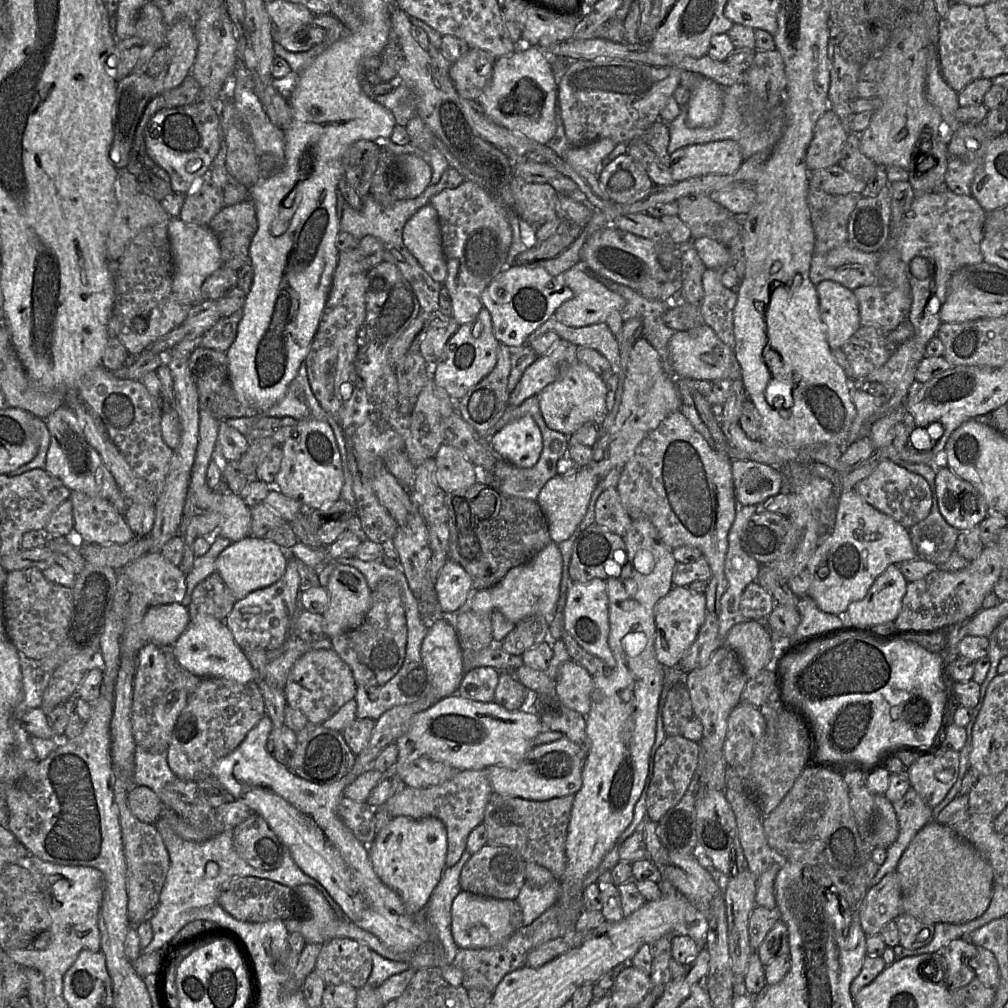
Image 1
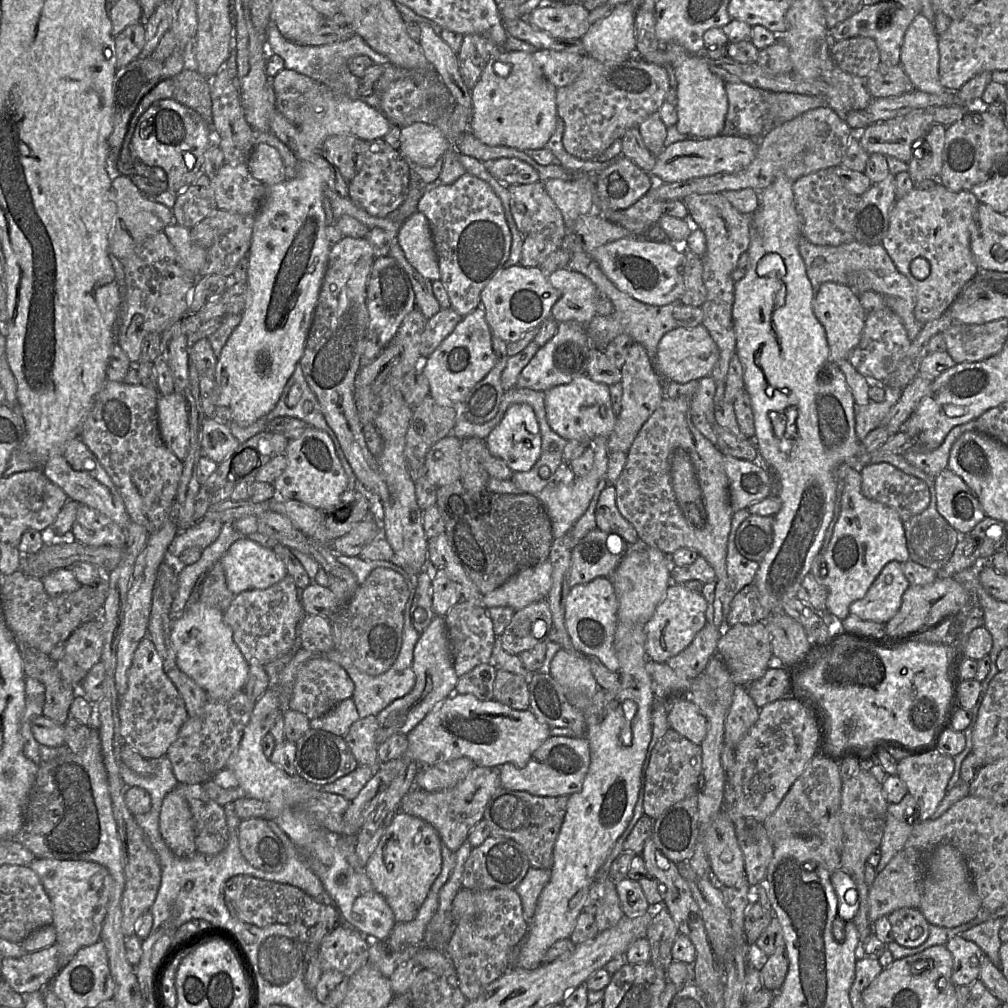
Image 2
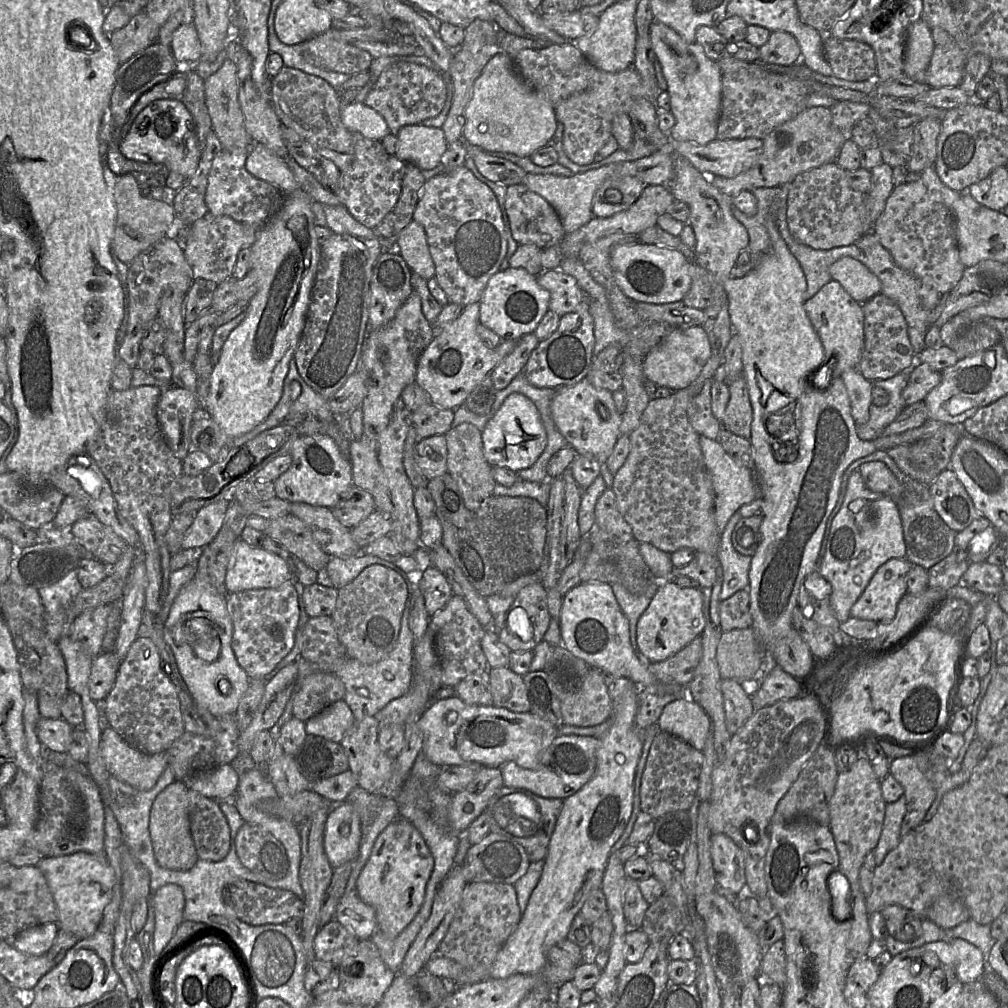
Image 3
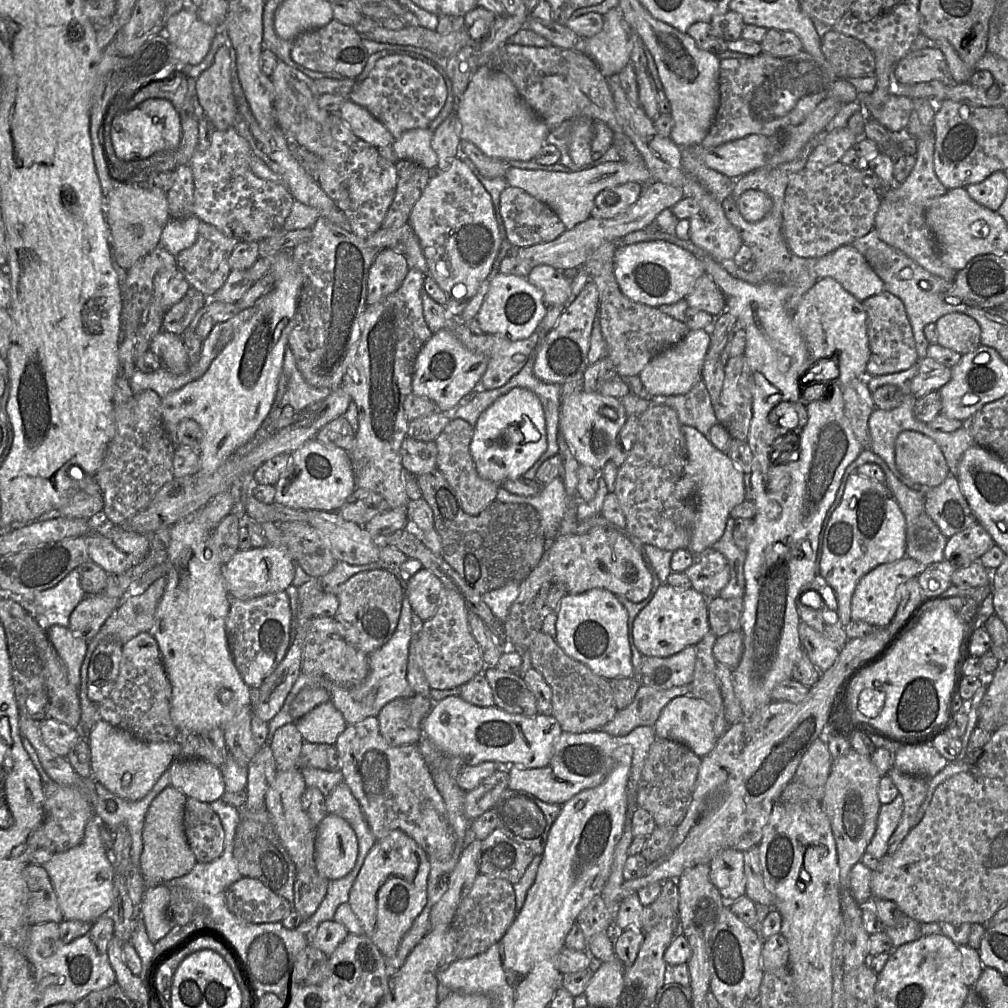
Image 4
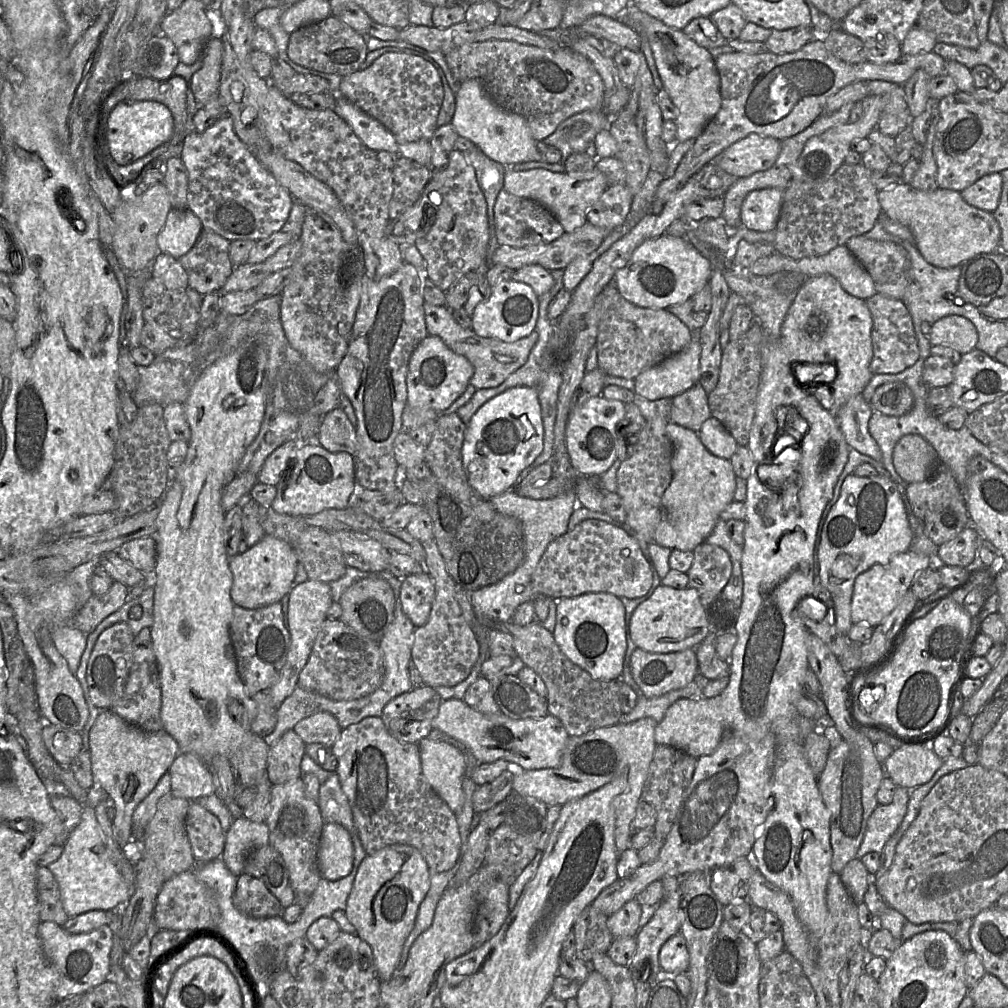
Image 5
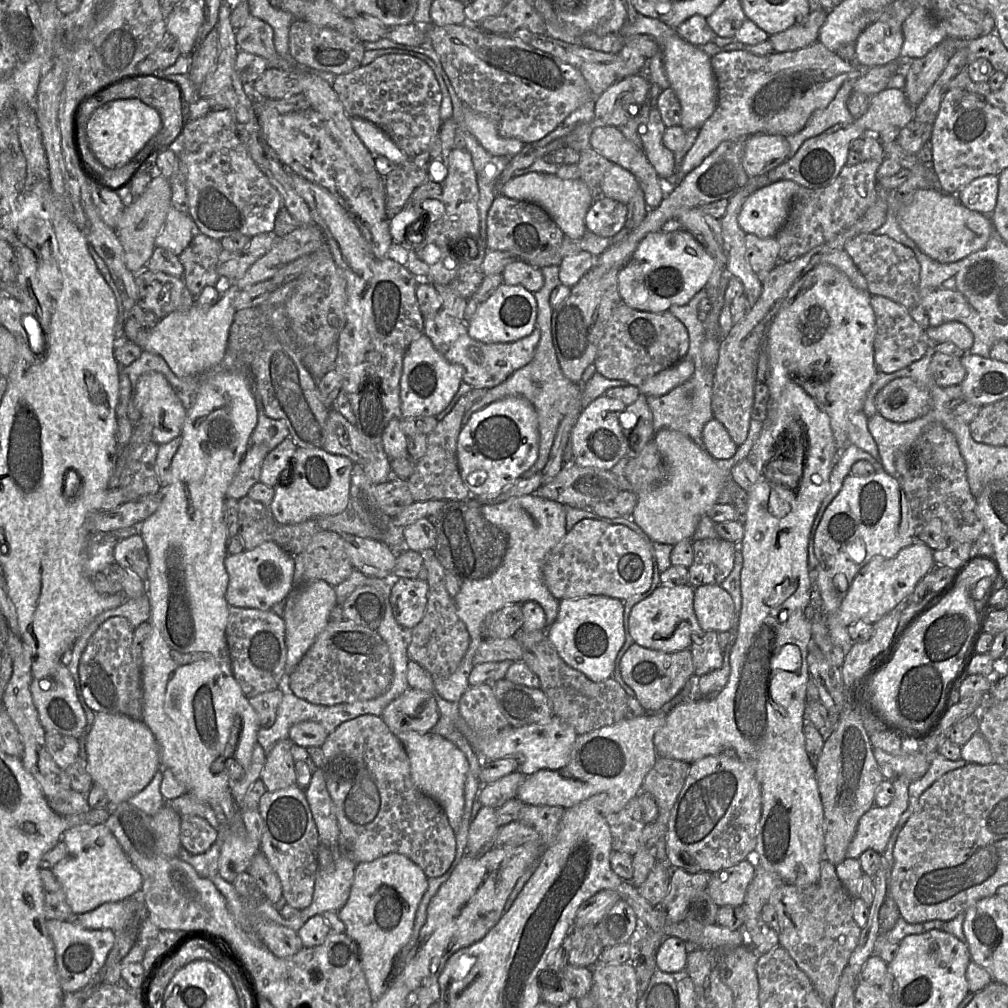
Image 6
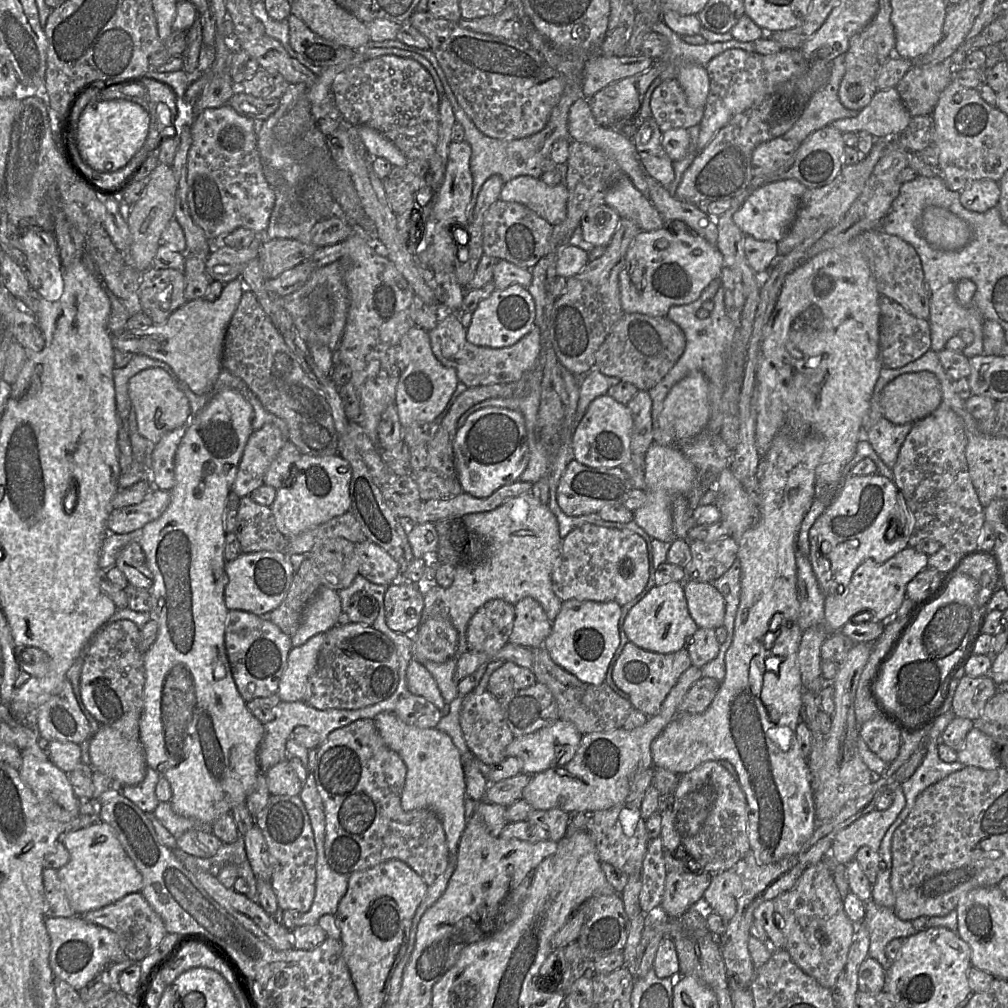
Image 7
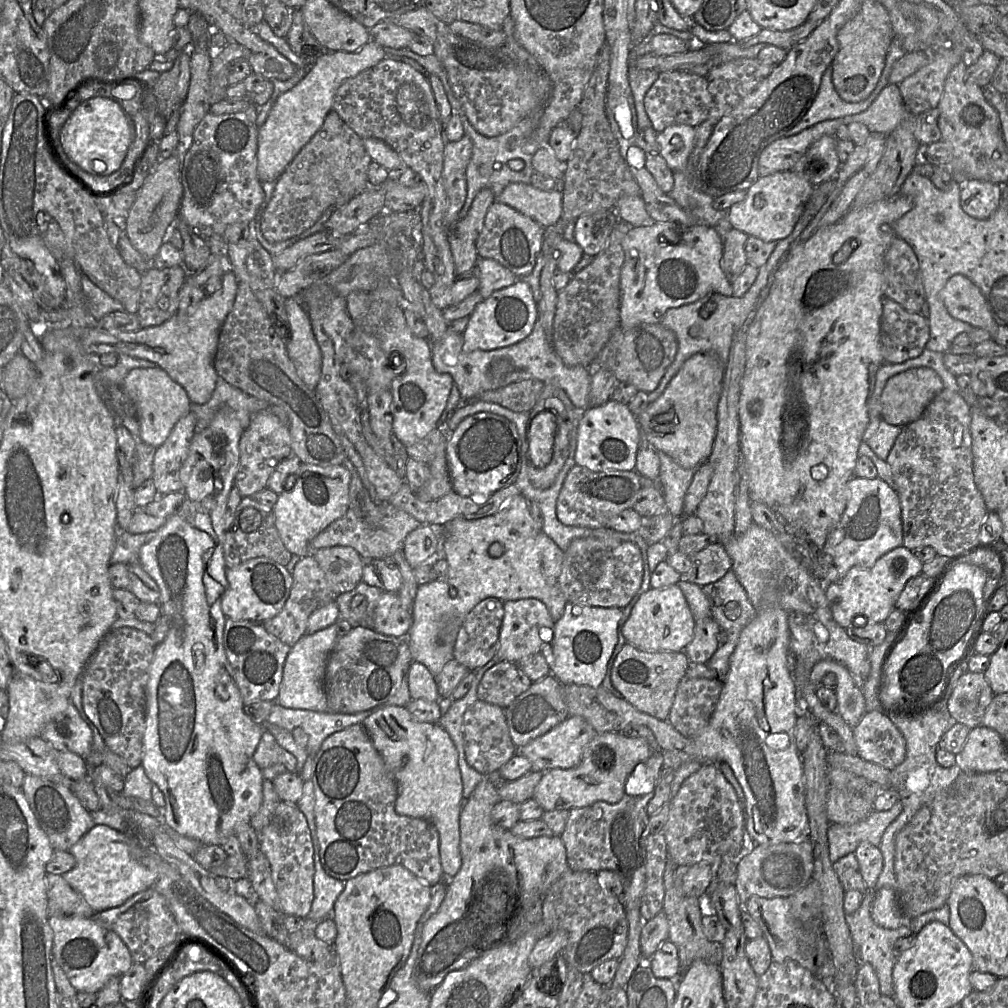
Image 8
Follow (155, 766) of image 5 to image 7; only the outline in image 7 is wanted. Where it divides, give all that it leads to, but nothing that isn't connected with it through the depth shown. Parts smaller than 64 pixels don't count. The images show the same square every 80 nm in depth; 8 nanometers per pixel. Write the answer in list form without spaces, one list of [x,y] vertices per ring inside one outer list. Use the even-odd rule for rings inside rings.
[[[101,724],[97,733],[90,737],[90,761],[94,771],[105,773],[123,786],[140,784],[148,769],[140,739],[125,738],[115,729]]]

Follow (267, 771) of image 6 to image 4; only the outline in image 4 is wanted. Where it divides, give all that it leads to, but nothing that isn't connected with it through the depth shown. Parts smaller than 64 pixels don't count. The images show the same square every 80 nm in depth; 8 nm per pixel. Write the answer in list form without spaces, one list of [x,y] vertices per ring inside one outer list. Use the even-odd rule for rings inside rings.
[[[296,722],[279,728],[270,743],[276,762],[276,771],[286,771],[299,767],[299,757],[304,739],[296,727]]]

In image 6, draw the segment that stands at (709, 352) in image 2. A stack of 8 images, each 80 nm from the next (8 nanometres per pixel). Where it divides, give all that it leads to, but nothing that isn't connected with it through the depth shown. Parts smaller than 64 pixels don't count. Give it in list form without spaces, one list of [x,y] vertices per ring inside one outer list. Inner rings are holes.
[[[684,357],[673,366],[649,377],[638,386],[640,394],[645,396],[662,396],[685,383],[694,373],[692,360]]]

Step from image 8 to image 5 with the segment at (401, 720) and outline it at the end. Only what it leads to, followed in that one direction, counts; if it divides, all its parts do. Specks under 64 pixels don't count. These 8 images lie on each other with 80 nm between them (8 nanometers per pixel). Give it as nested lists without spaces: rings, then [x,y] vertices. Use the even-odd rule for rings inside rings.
[[[428,738],[418,743],[422,773],[433,790],[457,815],[464,803],[462,782],[470,763],[457,747]]]

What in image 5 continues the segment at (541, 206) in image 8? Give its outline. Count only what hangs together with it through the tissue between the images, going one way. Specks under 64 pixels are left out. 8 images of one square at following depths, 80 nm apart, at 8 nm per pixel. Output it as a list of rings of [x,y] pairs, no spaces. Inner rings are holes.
[[[507,167],[503,189],[515,196],[540,203],[555,216],[565,232],[569,233],[587,222],[587,211],[609,186],[606,175],[596,167],[586,172],[576,173],[555,173],[545,169],[515,171]]]

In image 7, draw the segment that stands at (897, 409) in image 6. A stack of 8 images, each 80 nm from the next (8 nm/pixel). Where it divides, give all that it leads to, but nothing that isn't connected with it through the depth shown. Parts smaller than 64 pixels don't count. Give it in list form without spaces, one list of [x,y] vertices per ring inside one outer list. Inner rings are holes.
[[[929,371],[899,375],[885,385],[881,393],[883,416],[903,425],[931,414],[942,402],[940,381]]]

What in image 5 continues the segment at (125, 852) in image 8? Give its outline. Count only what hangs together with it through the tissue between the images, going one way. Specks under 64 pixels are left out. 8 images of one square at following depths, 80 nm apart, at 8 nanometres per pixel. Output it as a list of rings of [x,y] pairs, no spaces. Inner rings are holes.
[[[70,765],[61,766],[59,781],[68,789],[70,795],[83,806],[81,821],[69,834],[62,855],[56,862],[48,866],[58,882],[64,910],[68,917],[74,917],[93,910],[109,911],[121,908],[133,895],[134,886],[127,884],[108,853],[107,842],[97,821],[95,810],[87,804],[88,790],[79,785]]]

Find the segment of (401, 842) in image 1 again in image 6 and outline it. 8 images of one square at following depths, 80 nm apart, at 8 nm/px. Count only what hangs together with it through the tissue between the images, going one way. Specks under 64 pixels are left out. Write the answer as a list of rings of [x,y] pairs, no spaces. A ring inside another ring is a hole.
[[[389,853],[371,862],[360,863],[355,869],[349,898],[338,911],[338,916],[346,927],[345,933],[358,945],[360,964],[374,1004],[387,991],[399,971],[400,954],[412,934],[416,911],[427,888],[428,878],[423,870],[399,853]]]

